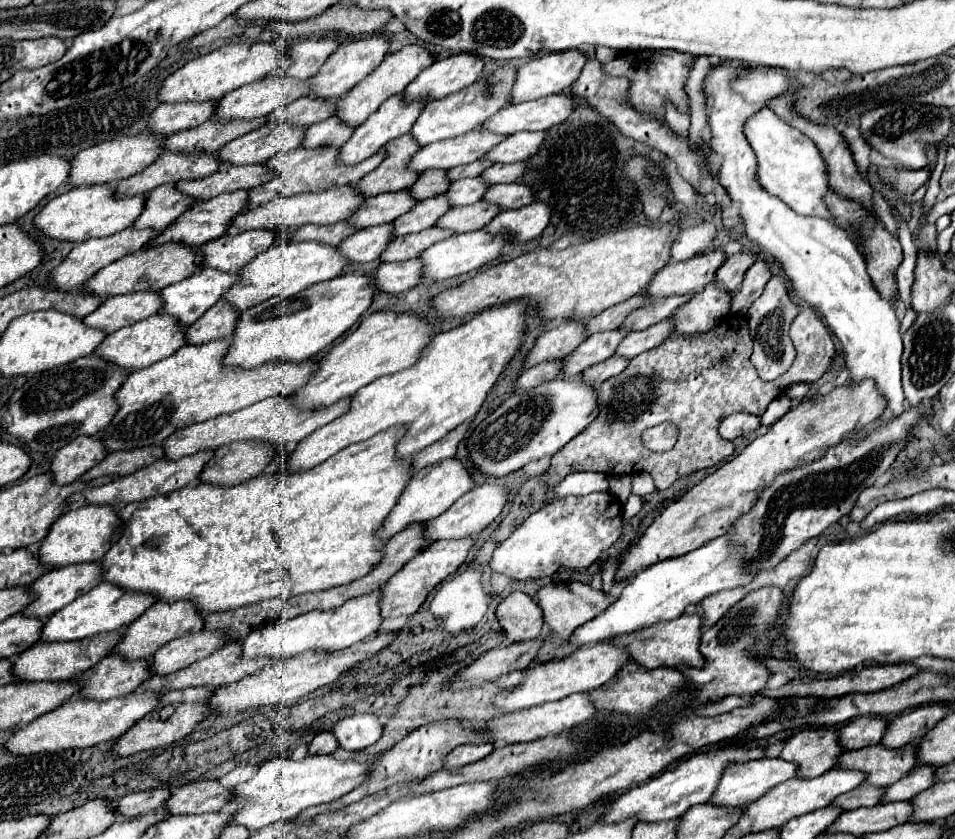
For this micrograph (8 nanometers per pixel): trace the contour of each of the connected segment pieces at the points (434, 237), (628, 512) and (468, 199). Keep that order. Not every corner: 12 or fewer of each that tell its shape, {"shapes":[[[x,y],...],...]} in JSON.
{"shapes":[[[438,226],[398,236],[382,252],[382,262],[416,258],[452,232]],[[636,494],[624,504],[624,518],[634,518],[642,510],[642,498]],[[482,176],[456,180],[446,192],[452,206],[482,200],[490,184]]]}

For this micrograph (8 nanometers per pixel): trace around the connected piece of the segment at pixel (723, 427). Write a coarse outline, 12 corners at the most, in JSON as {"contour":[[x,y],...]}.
{"contour":[[738,412],[722,420],[724,440],[746,438],[762,424],[758,416]]}

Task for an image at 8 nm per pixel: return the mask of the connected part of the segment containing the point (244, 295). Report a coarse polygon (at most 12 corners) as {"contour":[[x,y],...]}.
{"contour":[[282,242],[240,270],[224,300],[246,310],[340,276],[336,246]]}

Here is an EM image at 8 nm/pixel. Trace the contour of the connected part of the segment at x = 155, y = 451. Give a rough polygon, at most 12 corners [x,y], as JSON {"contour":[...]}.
{"contour":[[162,446],[110,452],[80,480],[128,476],[164,458]]}

